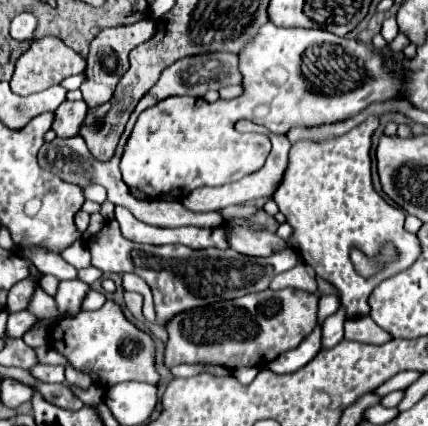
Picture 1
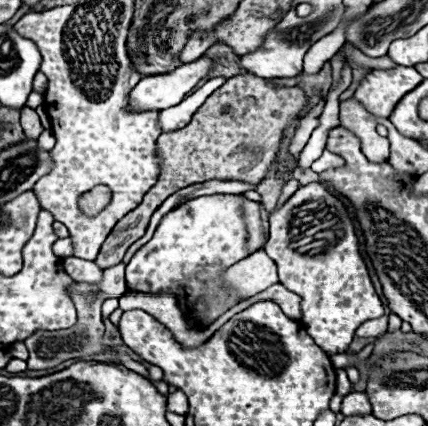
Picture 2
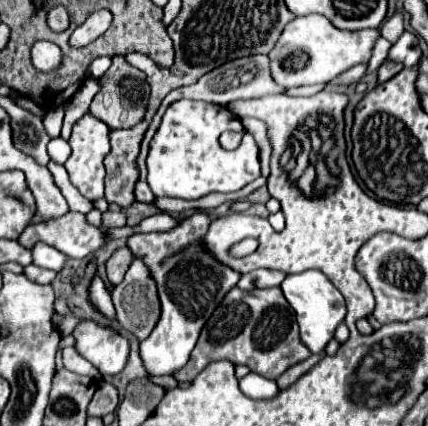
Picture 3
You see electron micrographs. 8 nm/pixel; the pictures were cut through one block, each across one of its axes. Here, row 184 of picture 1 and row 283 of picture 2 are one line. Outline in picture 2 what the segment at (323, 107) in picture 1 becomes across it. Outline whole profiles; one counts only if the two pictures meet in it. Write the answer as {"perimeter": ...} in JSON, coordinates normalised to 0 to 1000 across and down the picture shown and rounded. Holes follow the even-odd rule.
{"perimeter":[[[495,455],[495,460],[467,460],[453,465],[435,479],[425,479],[421,488],[393,498],[393,507],[383,507],[379,526],[369,531],[360,559],[336,573],[313,606],[304,610],[304,620],[294,624],[294,667],[308,685],[407,685],[421,723],[430,728],[430,737],[458,756],[458,765],[477,770],[477,751],[453,742],[453,714],[463,704],[477,704],[486,714],[486,742],[514,742],[523,737],[533,723],[547,718],[551,709],[551,690],[533,690],[537,681],[523,676],[523,667],[514,662],[514,643],[523,638],[523,629],[551,620],[556,610],[575,606],[575,526],[570,526],[570,493],[565,493],[565,469],[570,460],[533,460],[533,455]]]}

